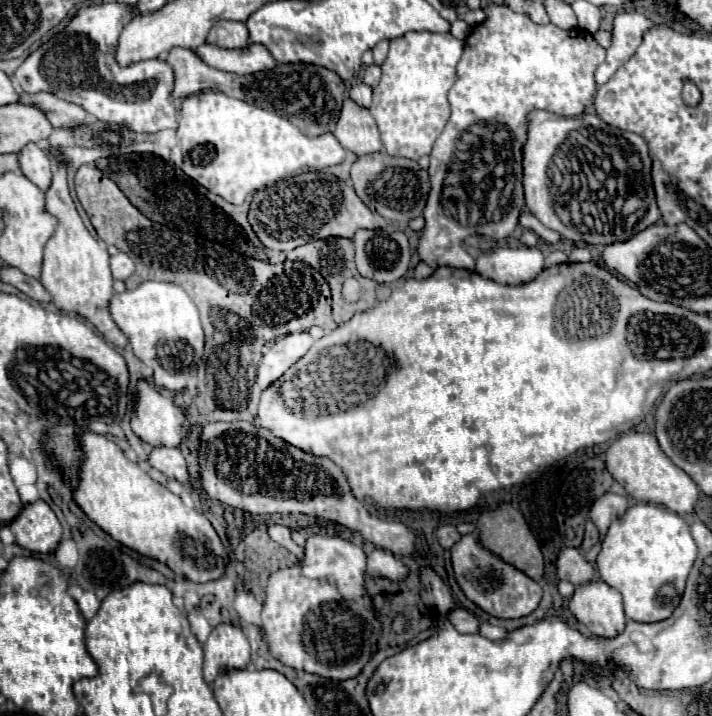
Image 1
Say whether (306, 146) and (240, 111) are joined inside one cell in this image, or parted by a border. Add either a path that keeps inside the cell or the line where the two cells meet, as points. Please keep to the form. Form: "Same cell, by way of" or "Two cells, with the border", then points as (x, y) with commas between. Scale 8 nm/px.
Same cell, by way of (287, 144), (270, 140), (263, 116), (242, 116)

